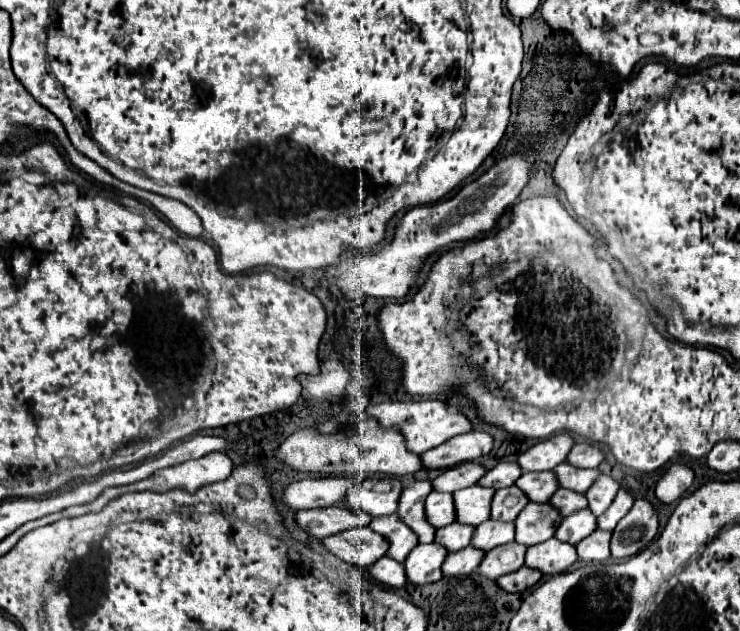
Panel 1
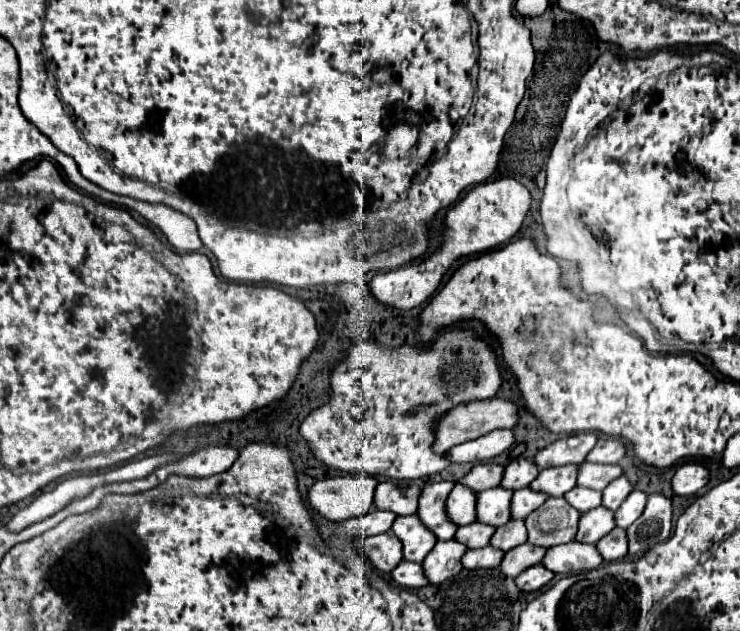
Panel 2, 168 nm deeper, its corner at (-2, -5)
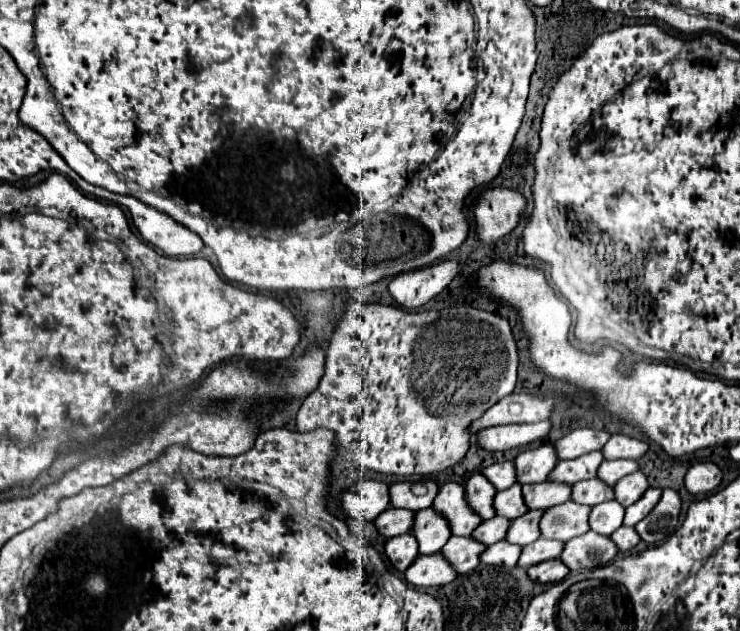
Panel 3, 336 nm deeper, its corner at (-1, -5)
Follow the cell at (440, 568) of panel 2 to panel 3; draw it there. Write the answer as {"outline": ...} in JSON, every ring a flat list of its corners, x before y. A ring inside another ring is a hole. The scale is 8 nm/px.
{"outline":[[451,537,449,543,441,549,445,557,457,567,457,573,469,573,479,565,479,555,485,551,485,545,473,537]]}

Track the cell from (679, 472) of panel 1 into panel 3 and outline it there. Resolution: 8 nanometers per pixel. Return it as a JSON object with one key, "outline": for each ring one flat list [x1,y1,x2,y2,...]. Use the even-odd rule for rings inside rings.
{"outline":[[697,463,685,475,685,487,689,493,709,493,723,481,723,471,715,463]]}

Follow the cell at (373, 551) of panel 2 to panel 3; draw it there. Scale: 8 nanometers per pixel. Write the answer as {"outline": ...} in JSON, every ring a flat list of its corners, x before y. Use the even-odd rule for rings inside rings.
{"outline":[[407,533,407,535,399,535,399,537,389,539,385,543,385,551,387,551,387,557,393,563,393,567,397,571,405,571,417,559,419,545,417,545,415,535]]}

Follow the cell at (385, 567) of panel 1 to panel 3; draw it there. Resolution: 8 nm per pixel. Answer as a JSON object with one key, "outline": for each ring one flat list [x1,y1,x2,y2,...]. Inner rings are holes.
{"outline":[[441,553,419,555,413,561,413,567,405,571,405,579,413,587,439,587,451,583,453,579,457,579,457,575,459,573,451,567,451,563]]}

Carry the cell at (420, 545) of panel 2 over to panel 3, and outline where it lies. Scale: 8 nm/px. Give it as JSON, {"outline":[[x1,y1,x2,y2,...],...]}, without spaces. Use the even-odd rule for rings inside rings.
{"outline":[[427,507,417,511,413,535,419,541,421,553,429,555,429,553,441,551,441,547,449,541,451,527,449,527,449,521,437,509]]}

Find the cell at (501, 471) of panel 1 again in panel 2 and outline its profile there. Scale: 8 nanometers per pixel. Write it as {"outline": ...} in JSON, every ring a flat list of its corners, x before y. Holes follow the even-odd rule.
{"outline":[[514,459,512,463,506,465,504,477,500,481,500,487,512,489,512,491,528,487,536,479,538,473,540,471,538,471,538,467,532,461,528,461,528,459]]}

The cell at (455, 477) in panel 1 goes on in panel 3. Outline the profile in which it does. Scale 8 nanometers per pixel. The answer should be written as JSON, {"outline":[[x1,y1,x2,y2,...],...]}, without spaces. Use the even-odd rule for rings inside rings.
{"outline":[[503,461,503,463,493,463,491,467,487,467,485,471,481,471,481,473,485,473,485,477,497,487,497,491,503,491,503,489,509,489,511,485,515,485,517,483,517,471,515,471,515,463,513,461]]}

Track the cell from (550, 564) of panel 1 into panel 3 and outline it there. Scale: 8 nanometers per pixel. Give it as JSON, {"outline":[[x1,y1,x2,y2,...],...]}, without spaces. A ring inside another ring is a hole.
{"outline":[[589,531,567,541,565,551,561,553,561,561,571,569,593,569,597,565,609,563,617,557,619,549,607,535,599,535]]}

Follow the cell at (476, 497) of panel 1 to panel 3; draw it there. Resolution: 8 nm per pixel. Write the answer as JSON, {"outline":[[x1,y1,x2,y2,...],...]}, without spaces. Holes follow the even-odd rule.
{"outline":[[513,485,505,491,497,493,495,499,497,515,505,515,507,519,517,519,529,511,525,501,521,501,521,485]]}

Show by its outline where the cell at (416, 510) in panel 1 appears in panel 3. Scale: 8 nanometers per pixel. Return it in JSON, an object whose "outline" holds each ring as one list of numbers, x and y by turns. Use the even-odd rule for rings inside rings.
{"outline":[[453,481,441,485,433,507,437,507,437,511,441,511,449,519,449,525,453,527,453,535,469,537,473,533,473,529,483,521,469,507,469,503,465,499,465,487,459,483,453,483]]}

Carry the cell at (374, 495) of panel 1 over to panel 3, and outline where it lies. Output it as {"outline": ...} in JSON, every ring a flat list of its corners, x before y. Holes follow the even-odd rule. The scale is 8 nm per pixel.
{"outline":[[409,481,395,483,395,485,391,485,391,505,399,507,399,509,411,509,411,511,421,511,425,507,431,507,433,499,439,491,439,485,435,481,427,481,427,487,429,487,429,493,423,497,417,497,411,493]]}

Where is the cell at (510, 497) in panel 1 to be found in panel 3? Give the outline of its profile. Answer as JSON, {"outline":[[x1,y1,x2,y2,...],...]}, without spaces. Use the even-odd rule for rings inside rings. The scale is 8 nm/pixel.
{"outline":[[553,481,523,485,523,497,529,509,549,509,571,499,571,485]]}

